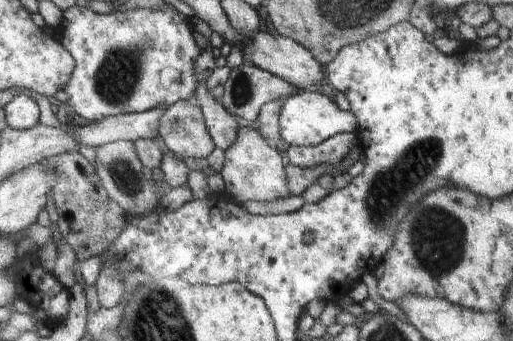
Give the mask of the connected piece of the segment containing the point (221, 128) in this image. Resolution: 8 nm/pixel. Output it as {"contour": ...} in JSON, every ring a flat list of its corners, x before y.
{"contour":[[199,80,195,98,197,104,203,108,209,131,217,147,225,152,229,151,237,143,237,131,239,131,237,117,231,115,225,104,222,105,215,99,207,89,205,81]]}

